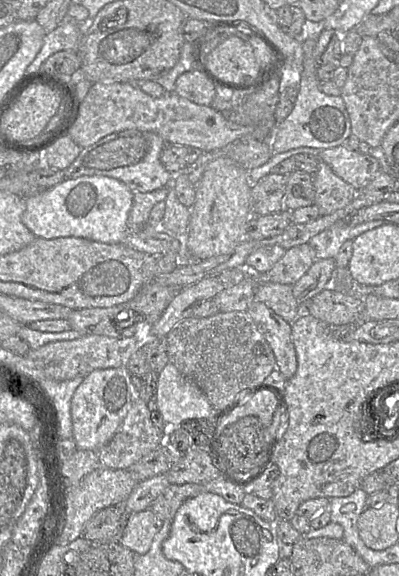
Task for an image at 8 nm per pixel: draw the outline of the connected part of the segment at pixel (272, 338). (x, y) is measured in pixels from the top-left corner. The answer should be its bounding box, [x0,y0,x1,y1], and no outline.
[246,300,297,379]

